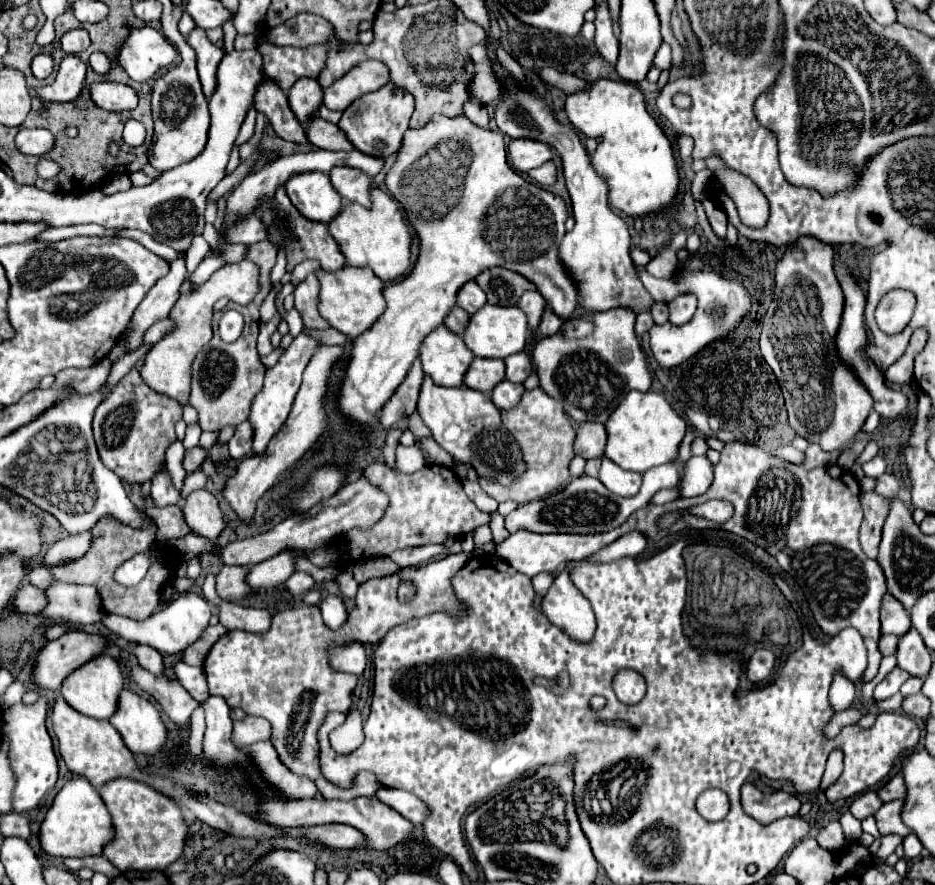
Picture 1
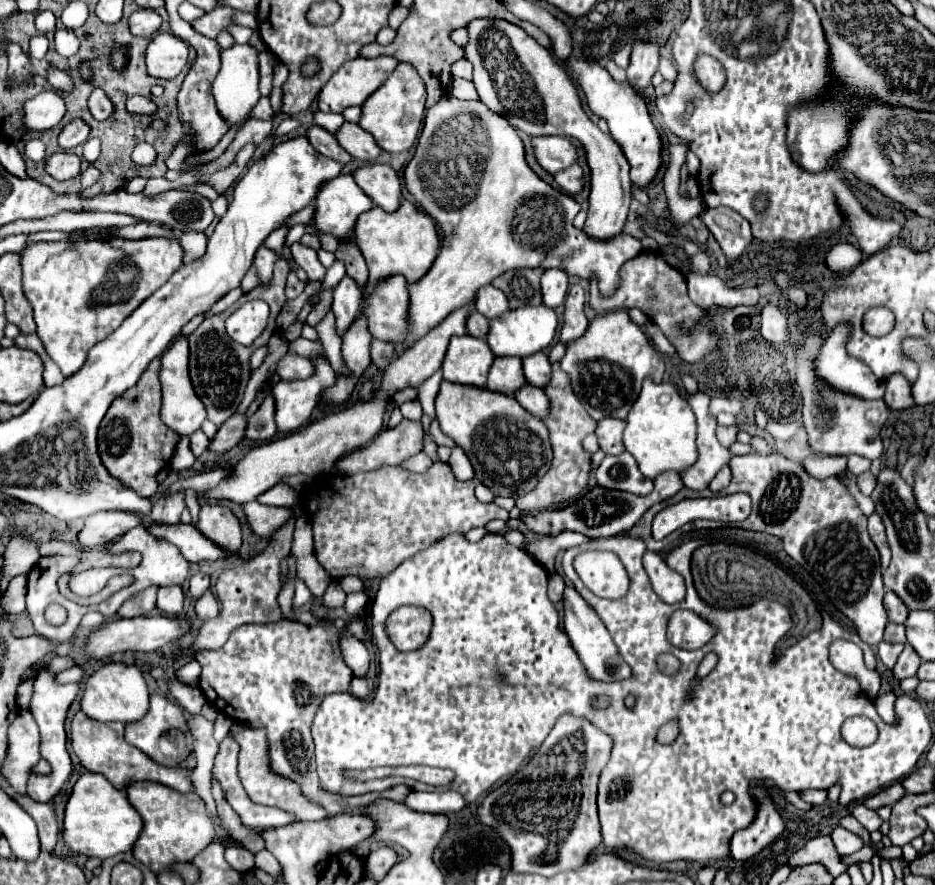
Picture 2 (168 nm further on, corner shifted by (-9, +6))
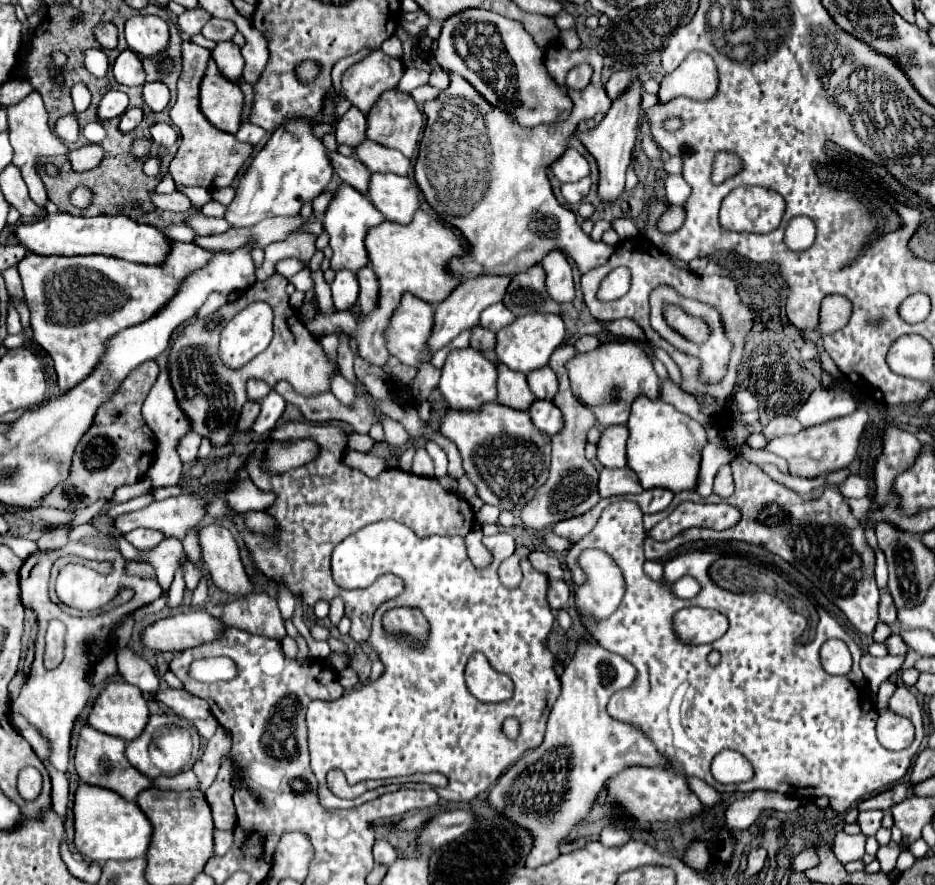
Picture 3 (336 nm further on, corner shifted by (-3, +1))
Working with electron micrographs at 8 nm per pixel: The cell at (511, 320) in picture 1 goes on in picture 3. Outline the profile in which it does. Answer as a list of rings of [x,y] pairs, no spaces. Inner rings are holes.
[[[536,313],[536,315],[524,315],[518,317],[508,327],[500,329],[496,333],[496,359],[498,363],[508,365],[514,371],[528,373],[532,369],[540,369],[548,365],[548,357],[552,351],[564,343],[564,321],[560,315],[550,313]]]

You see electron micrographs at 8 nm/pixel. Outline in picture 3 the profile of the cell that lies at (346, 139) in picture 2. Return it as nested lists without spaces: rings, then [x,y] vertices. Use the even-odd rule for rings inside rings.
[[[364,139],[354,147],[356,159],[360,159],[370,173],[398,173],[406,175],[410,169],[410,159],[406,159],[400,151],[392,151],[388,147],[380,147],[370,139]]]

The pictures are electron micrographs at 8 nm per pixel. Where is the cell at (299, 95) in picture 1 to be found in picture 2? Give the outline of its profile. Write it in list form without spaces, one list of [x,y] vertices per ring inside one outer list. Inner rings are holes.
[[[316,112],[316,124],[326,128],[328,132],[336,134],[336,130],[344,124],[344,116],[342,114],[322,114],[322,112]]]

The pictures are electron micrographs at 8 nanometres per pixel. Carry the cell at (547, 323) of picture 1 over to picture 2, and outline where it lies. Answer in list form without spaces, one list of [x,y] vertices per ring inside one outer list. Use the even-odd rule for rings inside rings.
[[[570,286],[570,292],[566,296],[566,310],[564,310],[564,326],[562,326],[562,334],[560,340],[562,342],[572,342],[574,338],[580,338],[590,322],[584,314],[584,302],[586,302],[586,292],[582,286]]]

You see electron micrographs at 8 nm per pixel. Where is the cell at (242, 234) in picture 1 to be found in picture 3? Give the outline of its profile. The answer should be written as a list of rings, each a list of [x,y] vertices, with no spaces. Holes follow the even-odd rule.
[[[323,192],[318,197],[316,197],[316,199],[313,200],[312,210],[317,217],[323,216],[330,201],[332,200],[333,195],[334,192]]]

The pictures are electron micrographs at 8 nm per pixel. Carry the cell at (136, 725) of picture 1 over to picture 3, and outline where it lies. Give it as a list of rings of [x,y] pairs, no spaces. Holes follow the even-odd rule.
[[[154,713],[150,715],[142,735],[138,739],[132,739],[132,743],[126,743],[126,757],[140,773],[150,779],[156,779],[160,775],[178,775],[192,769],[198,759],[198,749],[200,735],[188,719],[182,719],[172,713]]]

